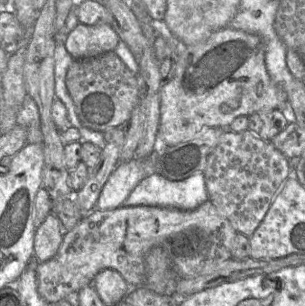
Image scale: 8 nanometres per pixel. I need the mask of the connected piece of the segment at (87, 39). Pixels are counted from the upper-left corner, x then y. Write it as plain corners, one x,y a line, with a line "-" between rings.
78,23
65,37
64,45
69,54
79,60
114,51
119,41
110,24
88,26

